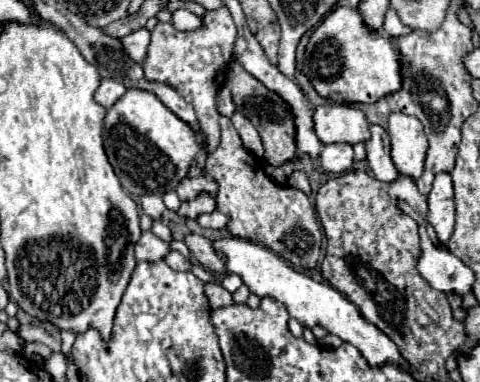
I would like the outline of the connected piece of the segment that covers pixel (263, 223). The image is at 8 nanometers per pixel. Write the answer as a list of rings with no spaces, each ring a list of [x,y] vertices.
[[[219,116],[221,142],[207,156],[205,172],[219,184],[217,210],[231,218],[229,232],[237,238],[257,242],[297,268],[315,268],[321,254],[321,228],[307,196],[291,186],[275,184],[265,172],[261,162],[243,148],[241,136],[227,116]]]

